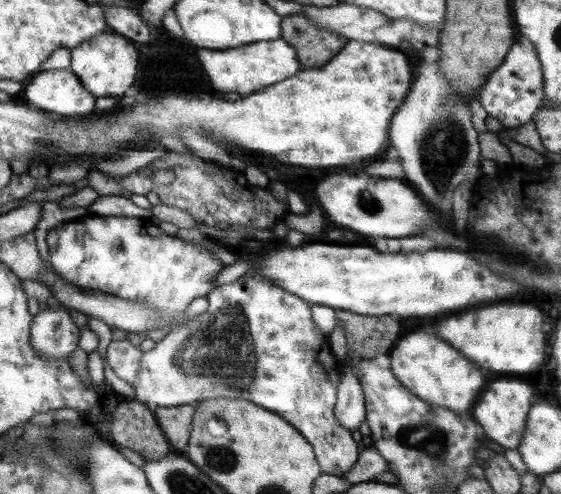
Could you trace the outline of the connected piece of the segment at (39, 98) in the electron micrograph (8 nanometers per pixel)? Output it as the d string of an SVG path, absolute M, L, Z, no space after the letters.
M47 70L33 74L22 88L23 100L34 108L58 116L86 116L96 106L96 96L86 90L85 85L72 70Z

